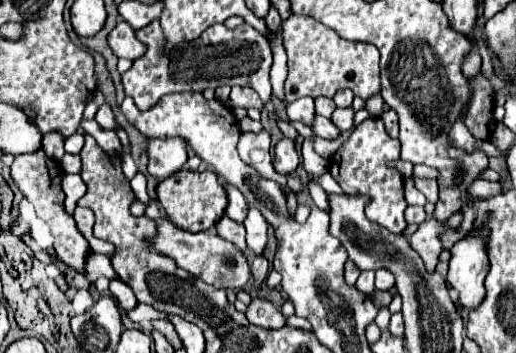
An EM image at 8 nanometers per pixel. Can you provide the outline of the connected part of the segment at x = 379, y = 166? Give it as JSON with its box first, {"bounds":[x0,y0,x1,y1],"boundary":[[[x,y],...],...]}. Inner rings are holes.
{"bounds":[329,116,409,234],"boundary":[[[373,116],[357,124],[351,136],[339,146],[339,150],[329,160],[329,172],[343,188],[343,192],[371,196],[371,204],[365,208],[367,218],[371,218],[371,222],[377,222],[395,234],[405,232],[405,228],[409,226],[405,220],[407,202],[403,194],[403,176],[397,170],[387,168],[389,160],[399,158],[399,148],[401,148],[399,140],[393,140],[385,132],[381,118]]]}

